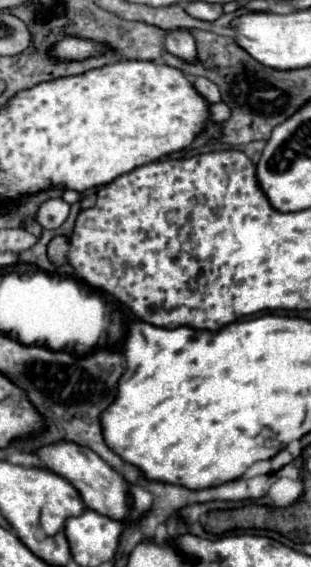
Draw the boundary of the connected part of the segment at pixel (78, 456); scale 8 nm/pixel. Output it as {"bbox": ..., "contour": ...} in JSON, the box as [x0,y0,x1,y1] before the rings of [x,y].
{"bbox":[34,442,130,520],"contour":[[[56,442],[48,446],[40,446],[34,452],[46,466],[46,470],[66,478],[80,494],[86,508],[92,508],[104,516],[112,516],[116,520],[130,520],[130,506],[128,506],[128,482],[112,470],[96,452],[86,446],[74,442]]]}

